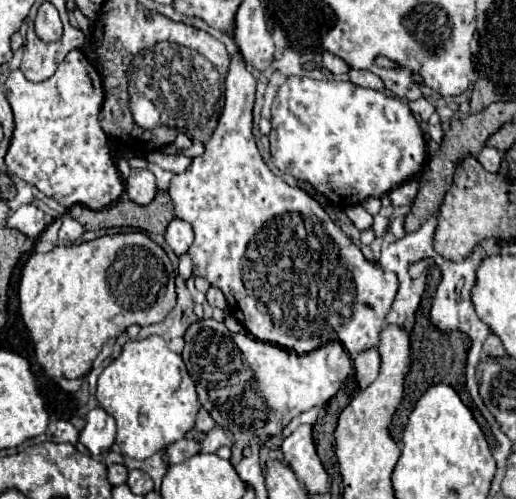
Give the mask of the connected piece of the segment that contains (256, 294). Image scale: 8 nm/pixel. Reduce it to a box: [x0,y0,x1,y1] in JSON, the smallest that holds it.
[170,52,398,358]

